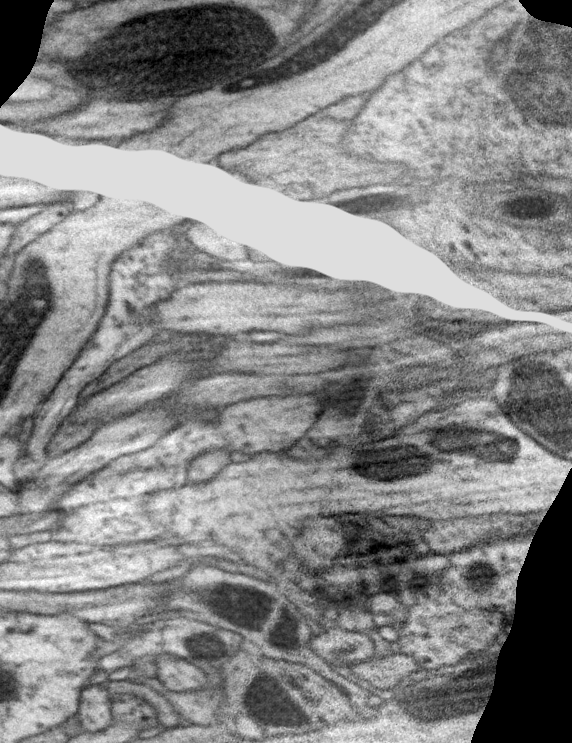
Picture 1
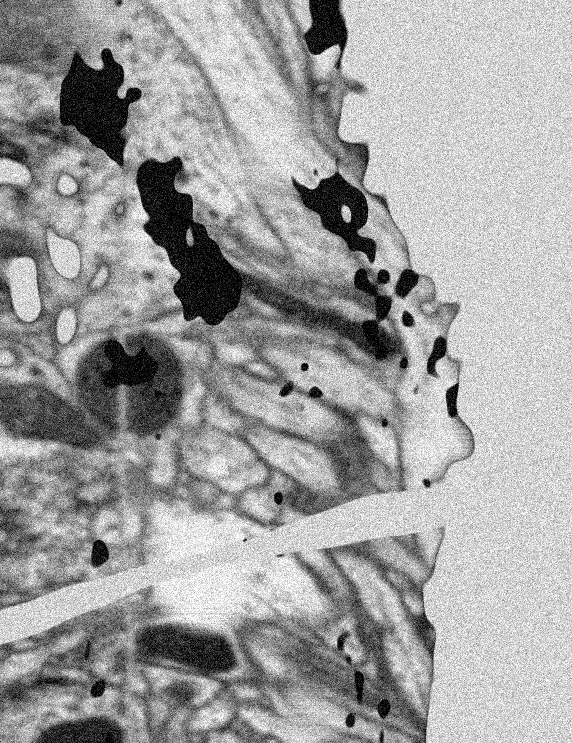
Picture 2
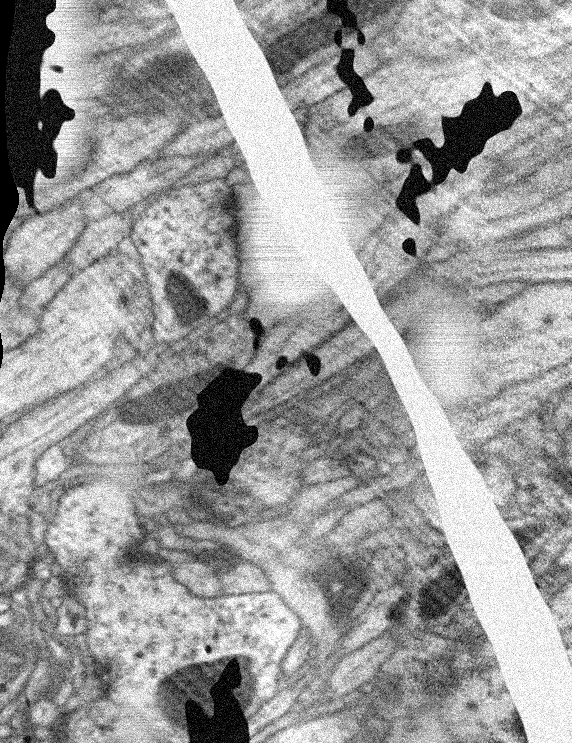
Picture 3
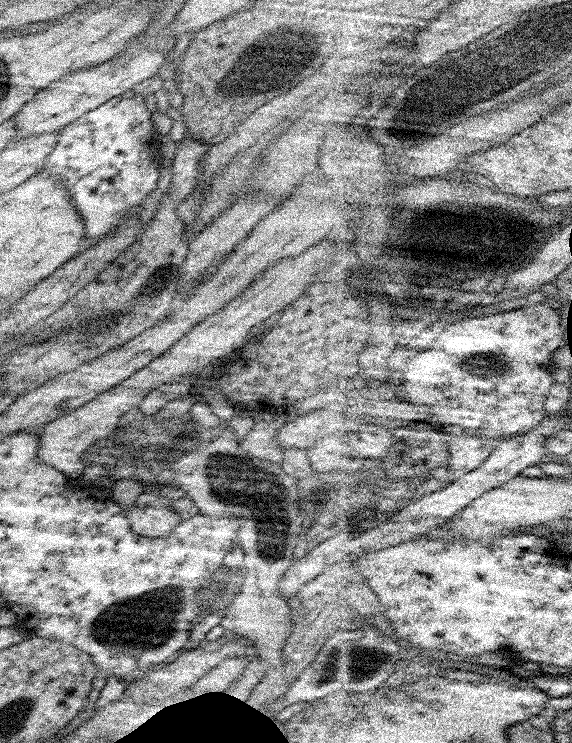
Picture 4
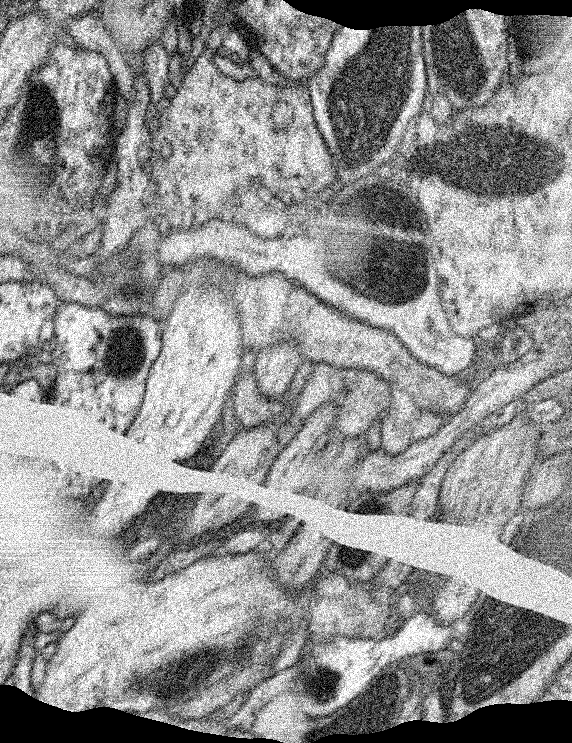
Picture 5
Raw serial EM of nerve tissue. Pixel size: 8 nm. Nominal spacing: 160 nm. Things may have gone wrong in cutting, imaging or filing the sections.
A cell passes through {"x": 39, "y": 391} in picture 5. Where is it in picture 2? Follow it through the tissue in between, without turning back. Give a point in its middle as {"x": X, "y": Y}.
{"x": 263, "y": 722}

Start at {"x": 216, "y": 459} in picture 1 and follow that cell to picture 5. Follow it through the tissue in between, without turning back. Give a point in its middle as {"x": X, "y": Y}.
{"x": 250, "y": 408}

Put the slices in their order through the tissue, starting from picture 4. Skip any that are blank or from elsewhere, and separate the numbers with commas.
4, 3, 1, 2, 5

